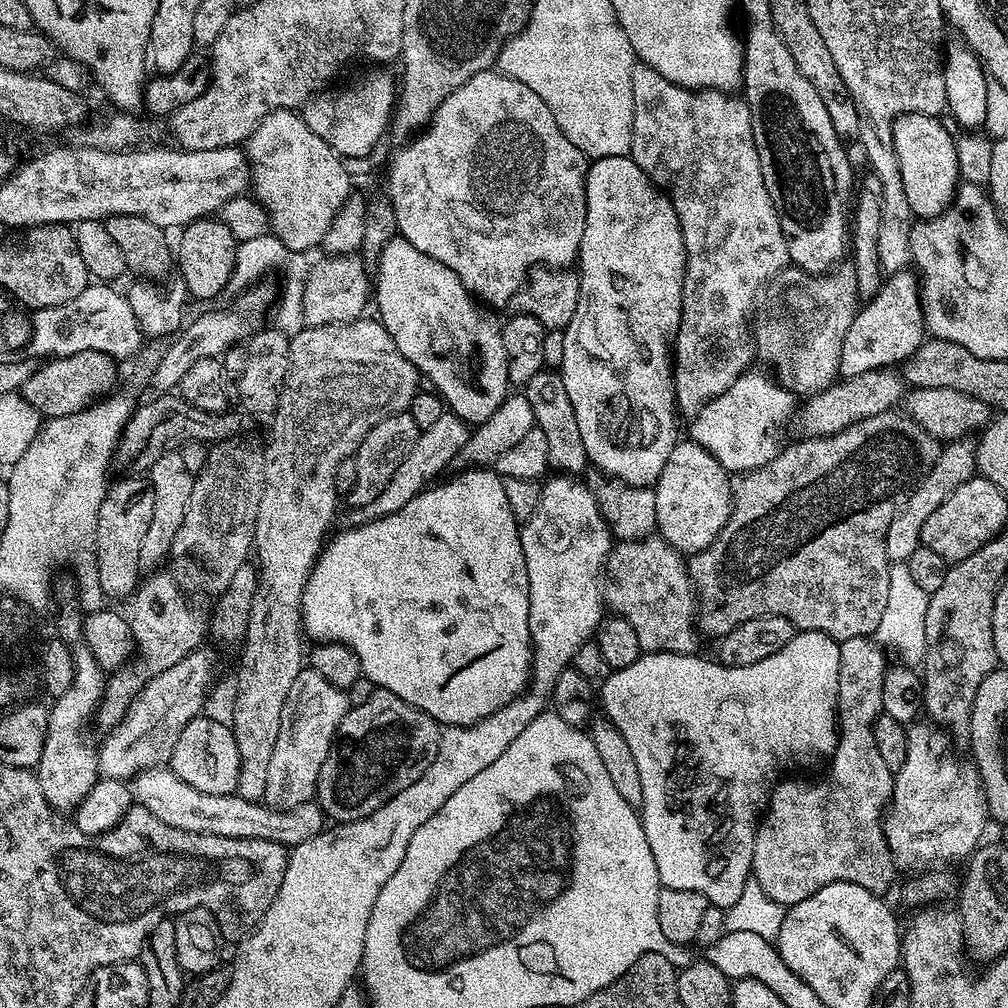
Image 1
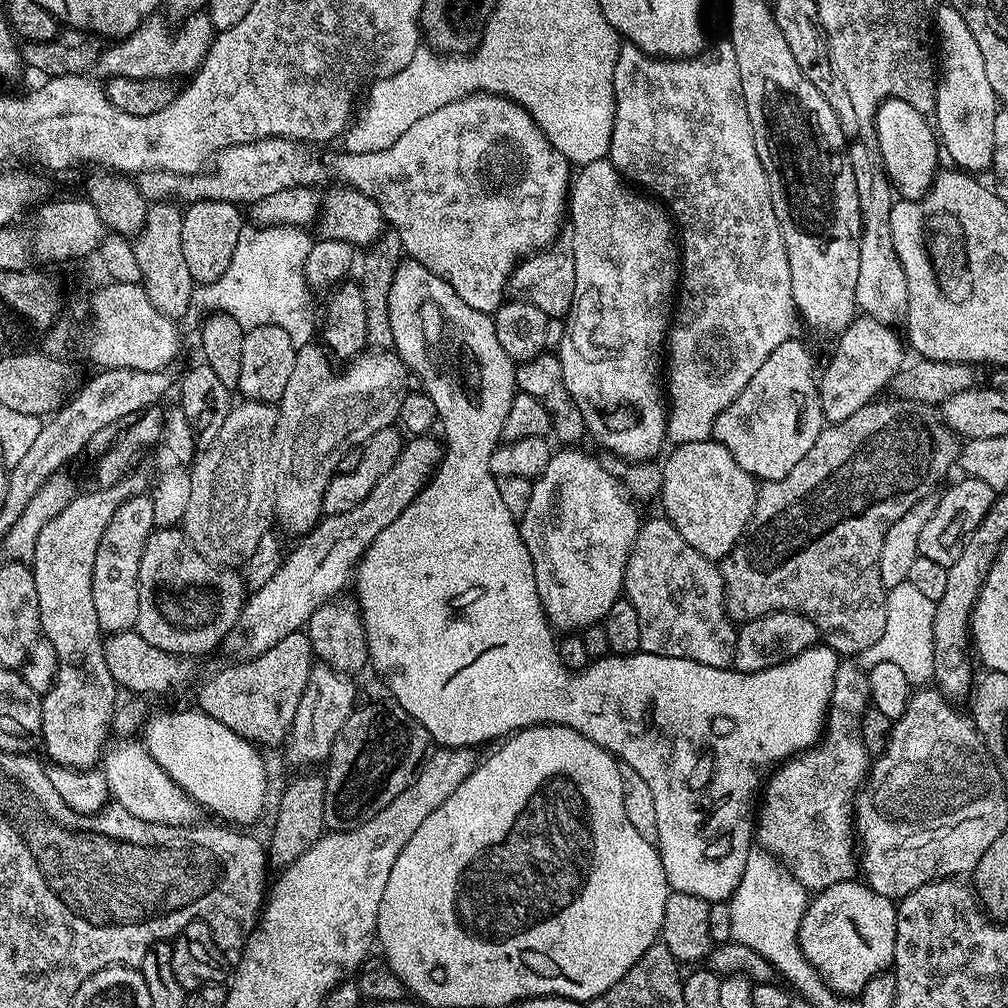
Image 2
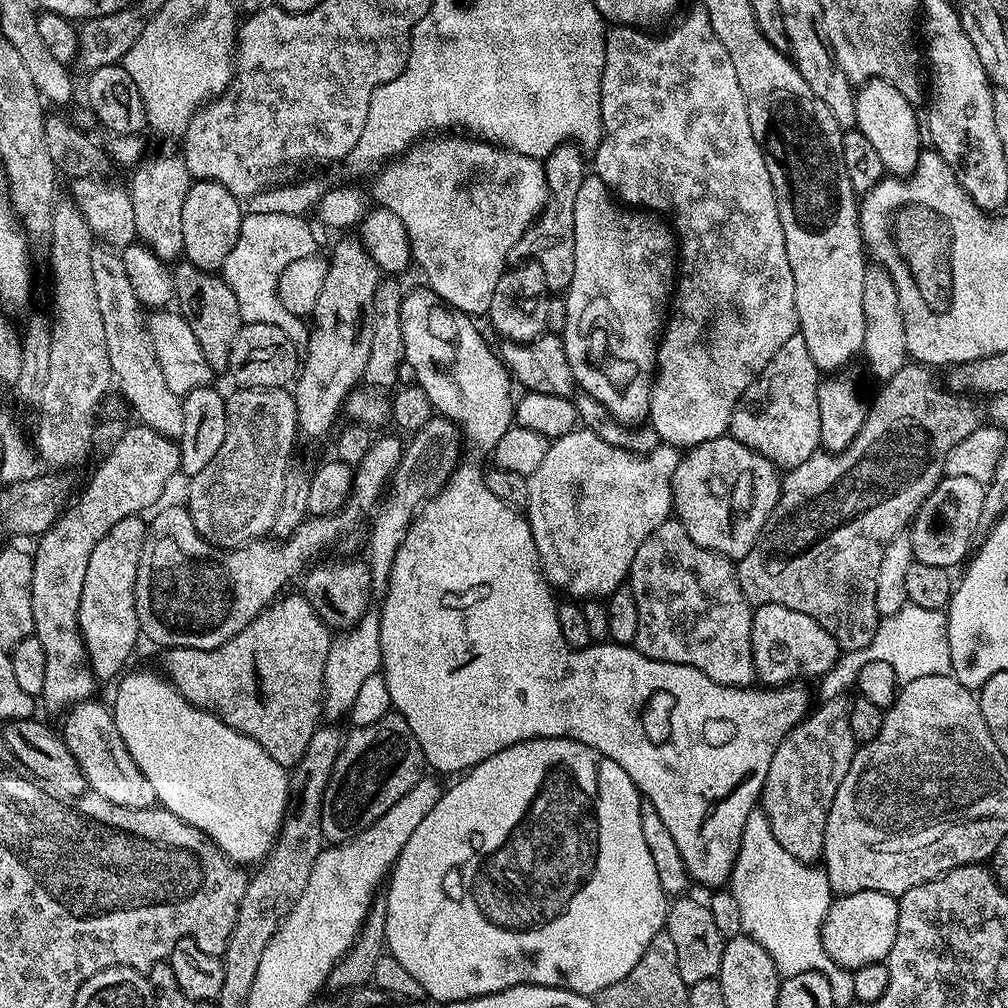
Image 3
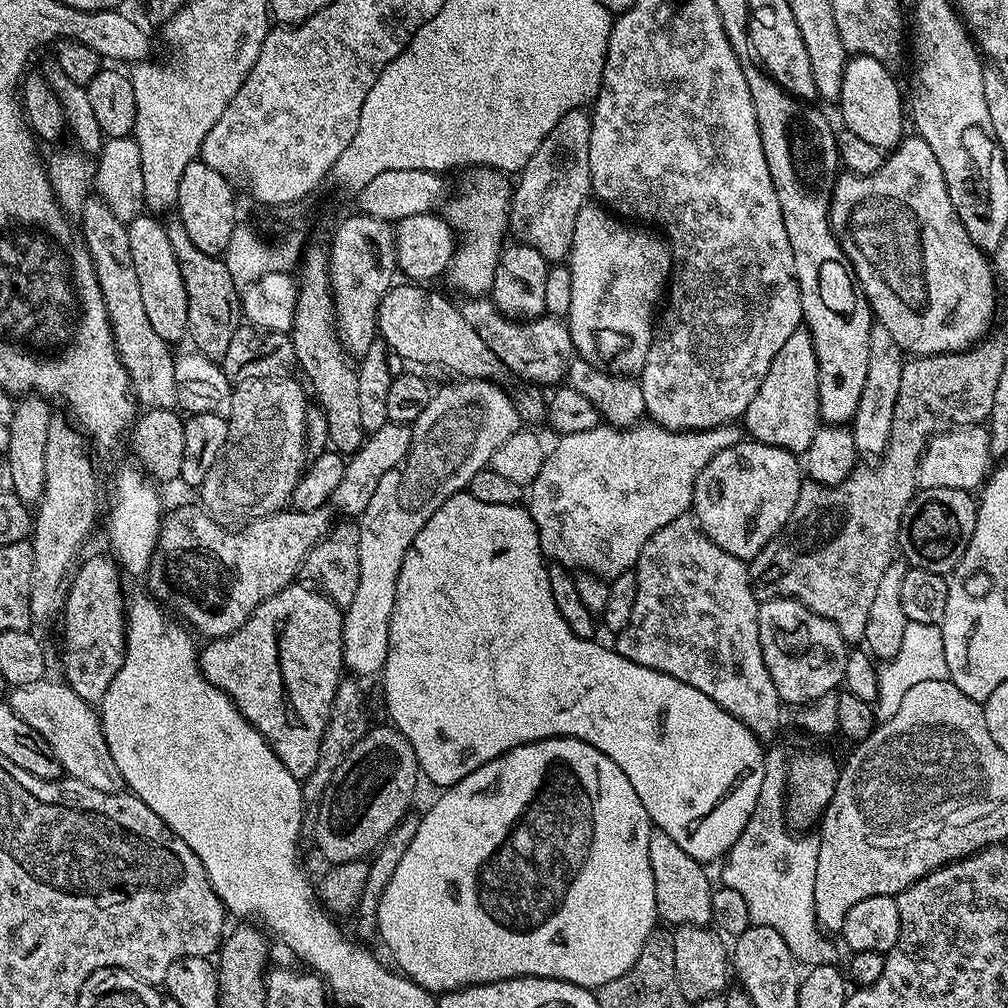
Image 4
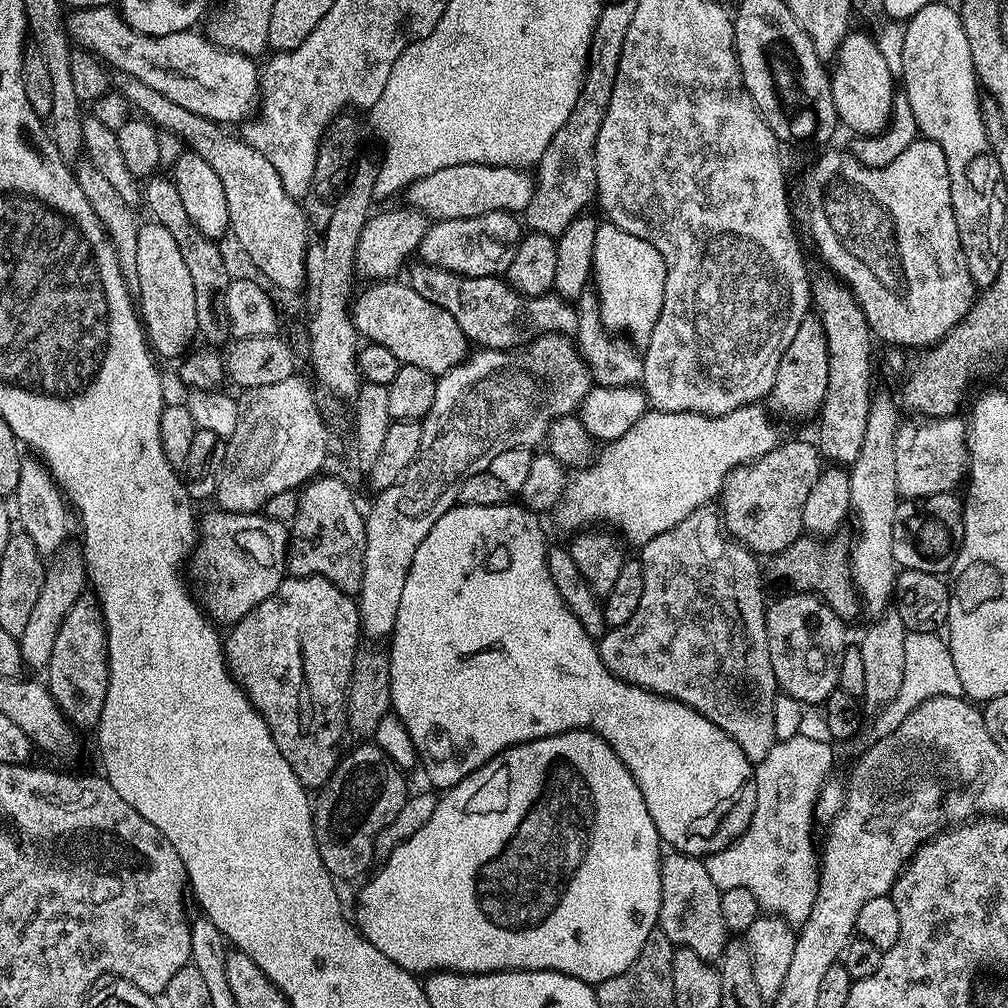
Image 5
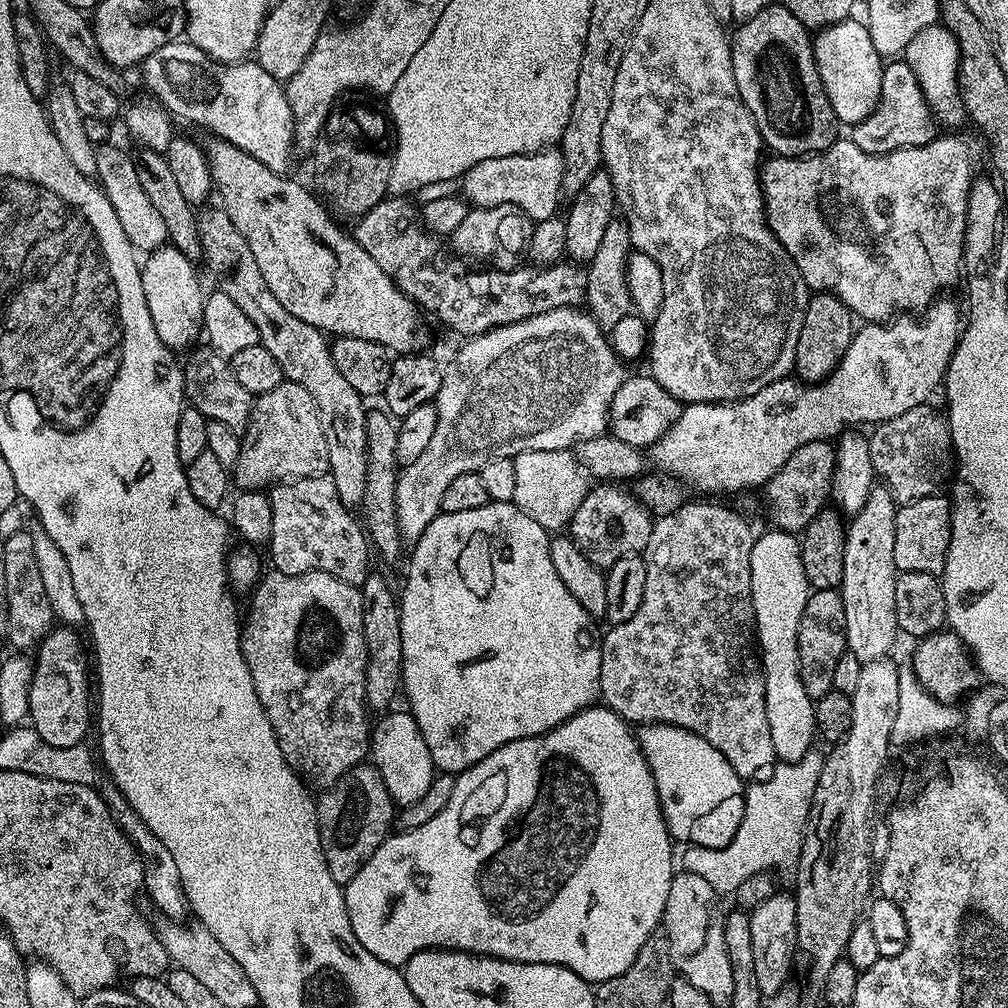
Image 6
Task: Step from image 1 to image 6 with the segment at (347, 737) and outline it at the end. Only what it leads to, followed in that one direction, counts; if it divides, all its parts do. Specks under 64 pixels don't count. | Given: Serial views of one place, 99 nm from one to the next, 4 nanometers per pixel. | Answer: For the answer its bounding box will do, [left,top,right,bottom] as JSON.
[316,762,394,886]

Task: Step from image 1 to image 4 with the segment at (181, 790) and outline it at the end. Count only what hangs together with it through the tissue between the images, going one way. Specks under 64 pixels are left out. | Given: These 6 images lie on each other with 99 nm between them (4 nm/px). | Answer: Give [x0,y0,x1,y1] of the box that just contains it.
[6,678,121,791]

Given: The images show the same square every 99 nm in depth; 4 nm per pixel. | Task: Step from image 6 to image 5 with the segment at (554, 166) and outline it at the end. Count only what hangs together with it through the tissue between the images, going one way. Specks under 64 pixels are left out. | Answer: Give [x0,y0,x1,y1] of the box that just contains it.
[406,164,534,221]

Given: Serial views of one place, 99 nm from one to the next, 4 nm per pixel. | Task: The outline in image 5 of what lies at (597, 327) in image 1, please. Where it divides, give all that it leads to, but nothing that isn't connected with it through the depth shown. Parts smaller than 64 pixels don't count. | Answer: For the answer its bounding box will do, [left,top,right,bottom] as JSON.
[592,222,666,342]

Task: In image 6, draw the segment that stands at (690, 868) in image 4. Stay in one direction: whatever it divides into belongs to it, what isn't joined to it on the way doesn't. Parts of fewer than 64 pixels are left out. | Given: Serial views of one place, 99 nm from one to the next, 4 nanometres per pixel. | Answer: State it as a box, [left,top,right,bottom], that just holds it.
[662,870,734,1006]

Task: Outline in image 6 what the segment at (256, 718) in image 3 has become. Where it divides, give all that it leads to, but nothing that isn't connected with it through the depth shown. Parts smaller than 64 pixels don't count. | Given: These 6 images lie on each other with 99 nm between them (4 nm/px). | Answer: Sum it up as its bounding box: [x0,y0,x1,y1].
[240,570,370,790]

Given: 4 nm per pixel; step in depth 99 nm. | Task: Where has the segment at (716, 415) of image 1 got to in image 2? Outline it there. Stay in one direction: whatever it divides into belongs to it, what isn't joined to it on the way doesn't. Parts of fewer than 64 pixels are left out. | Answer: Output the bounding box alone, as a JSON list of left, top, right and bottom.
[712,338,826,481]

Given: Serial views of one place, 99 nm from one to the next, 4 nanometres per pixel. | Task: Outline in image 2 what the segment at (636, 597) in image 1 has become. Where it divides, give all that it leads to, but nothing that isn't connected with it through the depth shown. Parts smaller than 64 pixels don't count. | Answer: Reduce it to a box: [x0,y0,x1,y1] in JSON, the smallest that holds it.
[623,514,737,668]

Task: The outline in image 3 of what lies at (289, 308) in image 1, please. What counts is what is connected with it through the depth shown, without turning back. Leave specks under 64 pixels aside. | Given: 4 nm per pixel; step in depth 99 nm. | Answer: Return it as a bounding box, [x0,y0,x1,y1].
[221,214,318,356]

